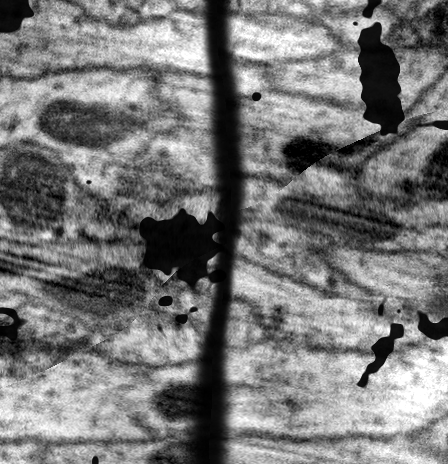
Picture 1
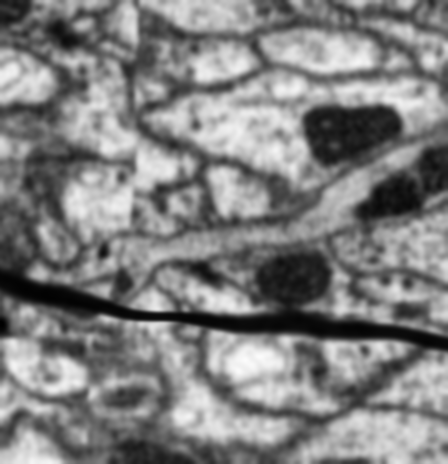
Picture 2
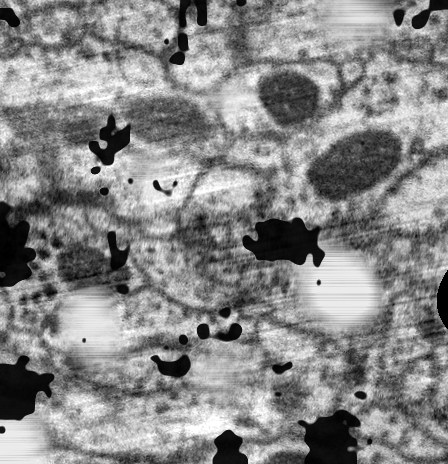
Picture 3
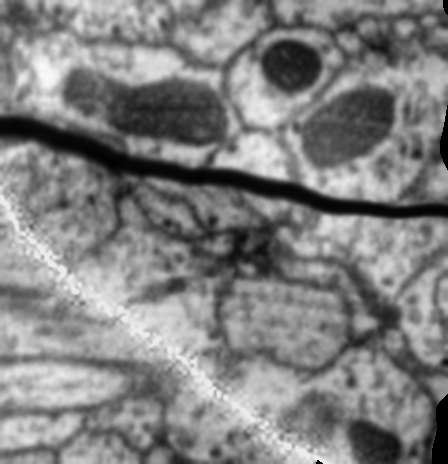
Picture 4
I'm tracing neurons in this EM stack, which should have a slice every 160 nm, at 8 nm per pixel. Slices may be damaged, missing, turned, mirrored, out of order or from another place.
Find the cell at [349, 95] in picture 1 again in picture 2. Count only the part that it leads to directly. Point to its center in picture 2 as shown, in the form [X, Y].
[322, 52]

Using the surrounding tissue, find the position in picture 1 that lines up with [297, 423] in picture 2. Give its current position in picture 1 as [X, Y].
[295, 444]

